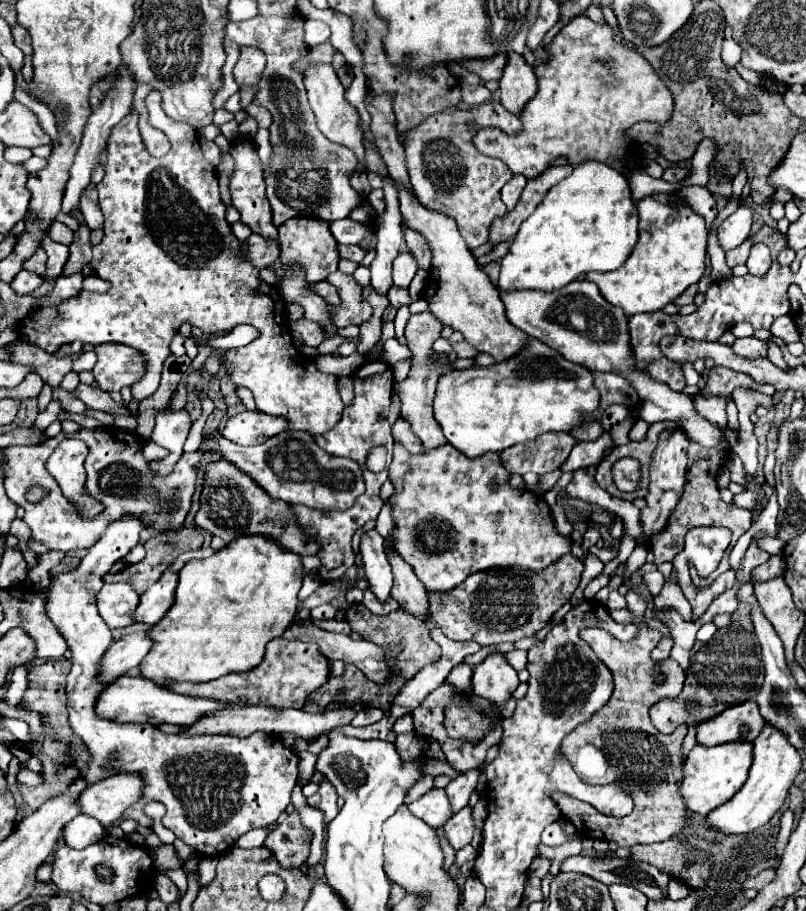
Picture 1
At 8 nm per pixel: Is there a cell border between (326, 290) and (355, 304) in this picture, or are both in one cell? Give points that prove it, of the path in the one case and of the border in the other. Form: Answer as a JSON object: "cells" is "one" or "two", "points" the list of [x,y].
{"cells":"two","points":[[326,280],[329,281],[331,285],[334,285],[337,288],[340,297],[340,306],[330,306]]}

